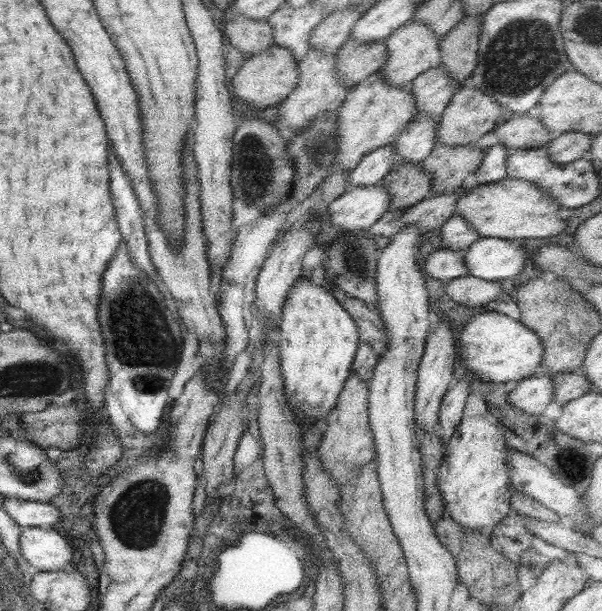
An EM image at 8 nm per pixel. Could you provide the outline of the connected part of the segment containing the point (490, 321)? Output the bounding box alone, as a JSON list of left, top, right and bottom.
[455,311,543,383]

